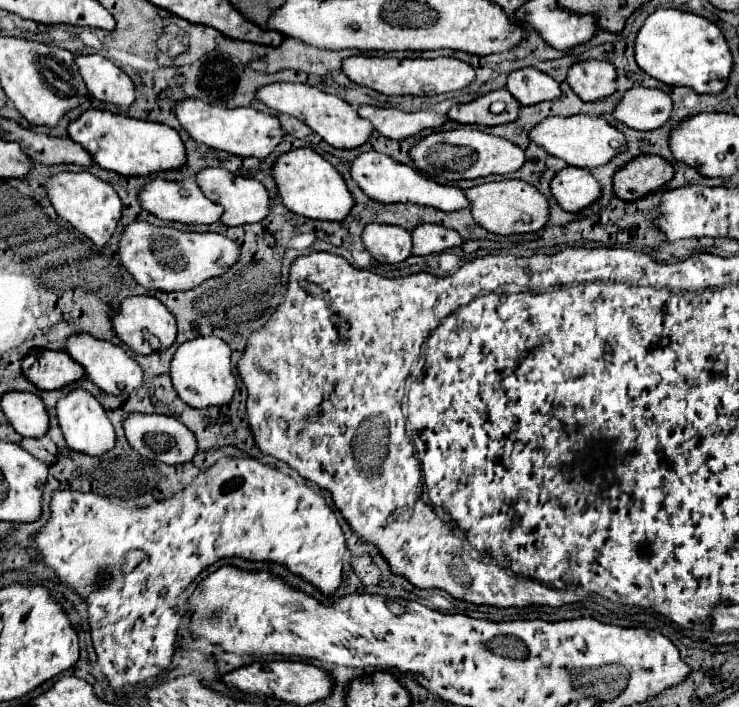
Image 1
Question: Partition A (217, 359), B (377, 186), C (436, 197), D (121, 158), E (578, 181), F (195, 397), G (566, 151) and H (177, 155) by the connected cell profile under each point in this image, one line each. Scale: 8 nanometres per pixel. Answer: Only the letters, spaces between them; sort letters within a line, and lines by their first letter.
A F
B C
D H
E
G

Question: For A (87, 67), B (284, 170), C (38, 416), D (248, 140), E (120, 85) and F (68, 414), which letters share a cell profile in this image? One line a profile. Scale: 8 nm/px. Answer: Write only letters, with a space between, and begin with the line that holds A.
A E
B
C
D
F

